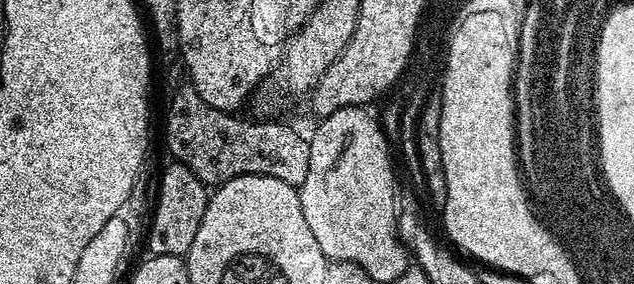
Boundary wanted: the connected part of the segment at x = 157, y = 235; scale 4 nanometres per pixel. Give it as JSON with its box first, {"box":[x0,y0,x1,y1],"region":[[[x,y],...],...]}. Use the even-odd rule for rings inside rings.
{"box":[149,162,207,257],"region":[[[170,162],[158,180],[158,201],[154,204],[154,217],[150,220],[149,255],[185,257],[196,238],[196,230],[200,230],[200,218],[204,218],[207,199],[207,185],[202,184],[188,166]]]}

